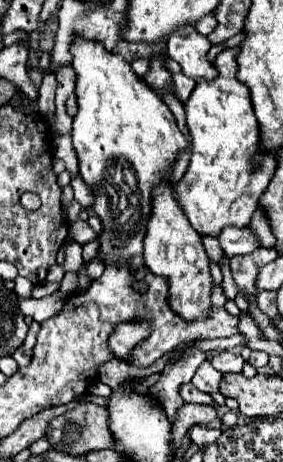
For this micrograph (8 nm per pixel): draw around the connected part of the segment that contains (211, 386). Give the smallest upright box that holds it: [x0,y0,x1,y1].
[191,360,221,394]

